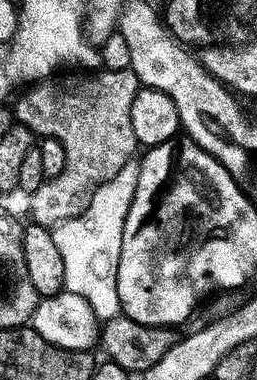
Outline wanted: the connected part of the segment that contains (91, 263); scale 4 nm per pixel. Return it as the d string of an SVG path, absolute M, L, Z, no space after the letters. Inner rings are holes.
M132 160L105 188L101 188L93 196L89 208L81 216L69 220L65 224L54 227L53 233L57 240L57 249L65 260L65 290L83 297L92 306L93 312L99 320L120 317L123 305L119 299L119 265L121 264L121 244L125 236L125 220L129 220L129 208L133 208L133 196L137 192L139 179L138 161Z

